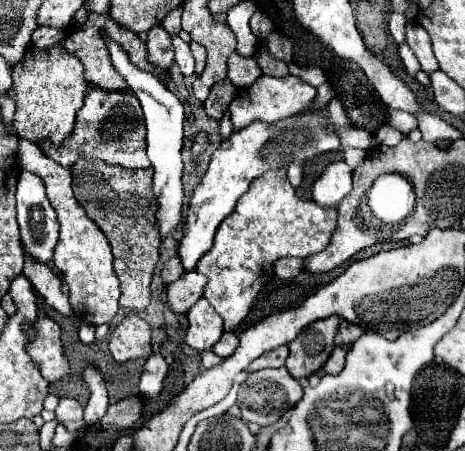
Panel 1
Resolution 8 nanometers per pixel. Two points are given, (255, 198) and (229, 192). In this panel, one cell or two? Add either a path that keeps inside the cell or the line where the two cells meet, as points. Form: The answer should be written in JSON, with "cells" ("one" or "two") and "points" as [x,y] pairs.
{"cells":"two","points":[[224,219],[227,219],[228,215],[235,211],[237,202],[248,192],[251,184],[257,178],[260,178],[260,175],[267,173]]}

